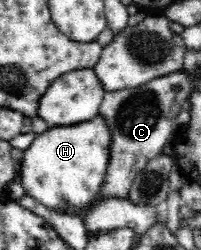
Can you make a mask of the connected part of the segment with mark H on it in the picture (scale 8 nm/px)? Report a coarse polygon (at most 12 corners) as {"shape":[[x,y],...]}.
{"shape":[[111,126],[48,128],[17,180],[64,214],[103,195]]}

